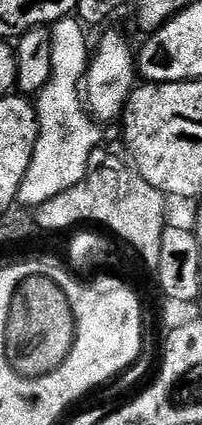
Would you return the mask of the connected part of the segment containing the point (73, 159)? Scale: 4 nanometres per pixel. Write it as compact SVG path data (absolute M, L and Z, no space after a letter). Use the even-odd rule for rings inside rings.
M76 17L61 18L51 26L51 76L47 84L36 95L37 108L37 143L31 164L25 173L23 184L17 193L17 202L25 208L36 208L59 196L59 192L67 192L75 184L85 179L89 171L89 157L102 145L98 123L91 117L86 103L83 101L83 83L85 73L89 71L91 61L91 42L85 39L86 27Z

